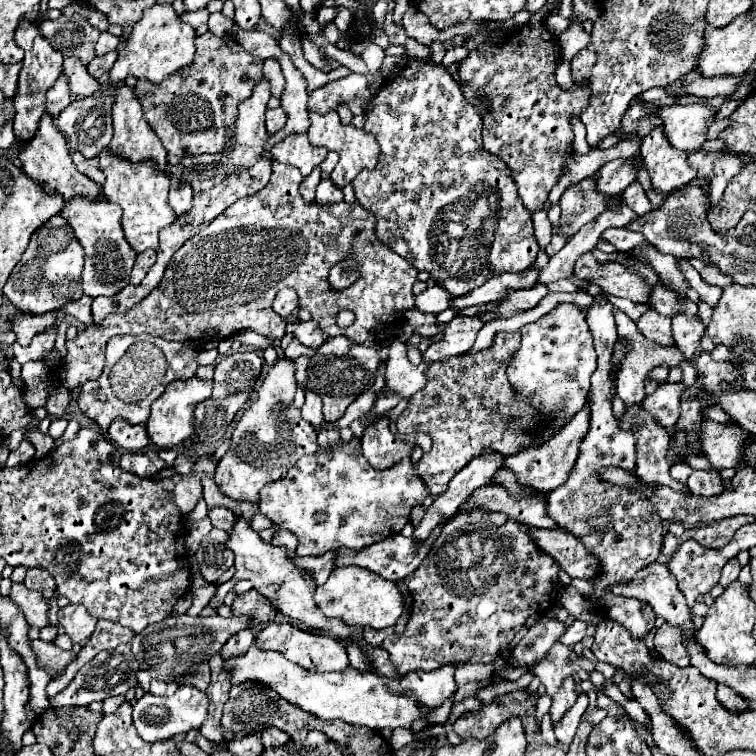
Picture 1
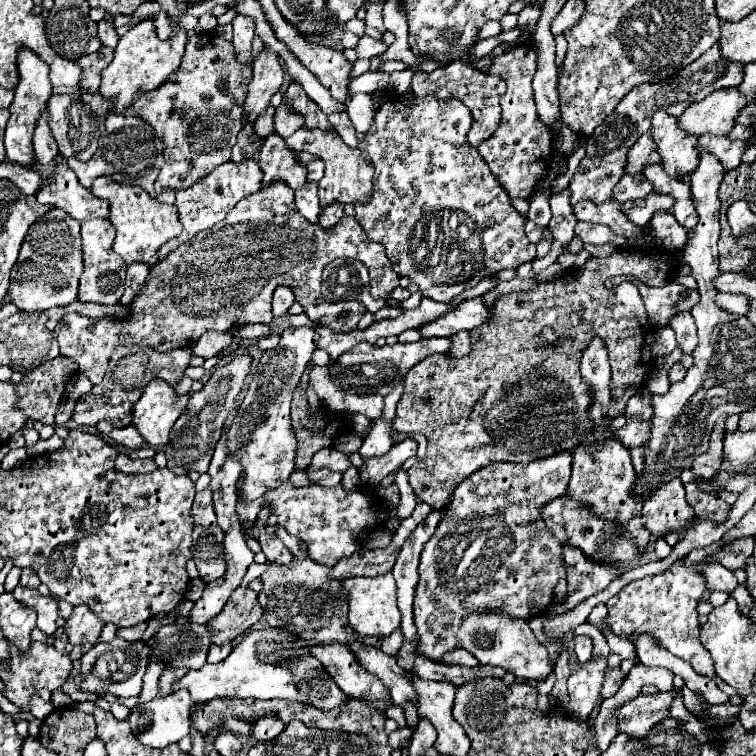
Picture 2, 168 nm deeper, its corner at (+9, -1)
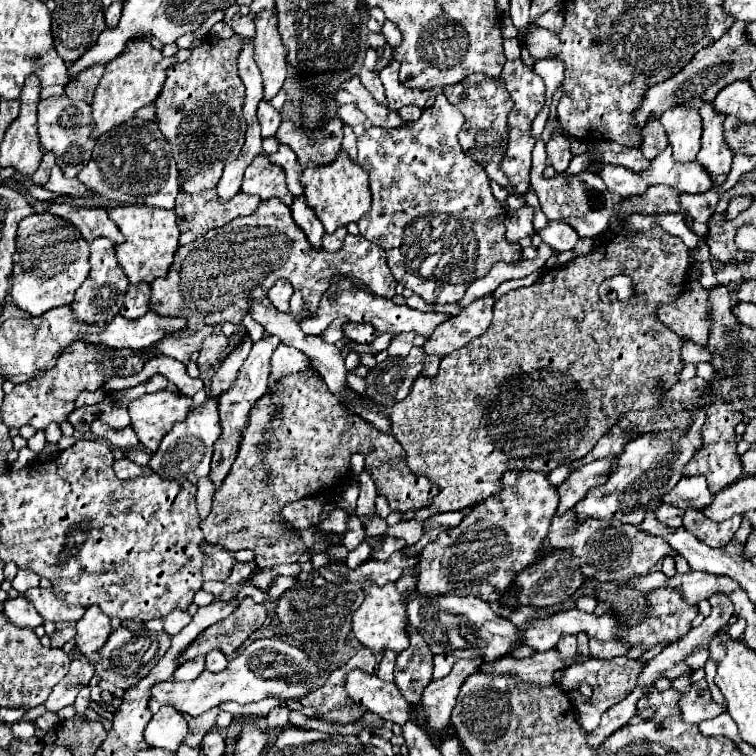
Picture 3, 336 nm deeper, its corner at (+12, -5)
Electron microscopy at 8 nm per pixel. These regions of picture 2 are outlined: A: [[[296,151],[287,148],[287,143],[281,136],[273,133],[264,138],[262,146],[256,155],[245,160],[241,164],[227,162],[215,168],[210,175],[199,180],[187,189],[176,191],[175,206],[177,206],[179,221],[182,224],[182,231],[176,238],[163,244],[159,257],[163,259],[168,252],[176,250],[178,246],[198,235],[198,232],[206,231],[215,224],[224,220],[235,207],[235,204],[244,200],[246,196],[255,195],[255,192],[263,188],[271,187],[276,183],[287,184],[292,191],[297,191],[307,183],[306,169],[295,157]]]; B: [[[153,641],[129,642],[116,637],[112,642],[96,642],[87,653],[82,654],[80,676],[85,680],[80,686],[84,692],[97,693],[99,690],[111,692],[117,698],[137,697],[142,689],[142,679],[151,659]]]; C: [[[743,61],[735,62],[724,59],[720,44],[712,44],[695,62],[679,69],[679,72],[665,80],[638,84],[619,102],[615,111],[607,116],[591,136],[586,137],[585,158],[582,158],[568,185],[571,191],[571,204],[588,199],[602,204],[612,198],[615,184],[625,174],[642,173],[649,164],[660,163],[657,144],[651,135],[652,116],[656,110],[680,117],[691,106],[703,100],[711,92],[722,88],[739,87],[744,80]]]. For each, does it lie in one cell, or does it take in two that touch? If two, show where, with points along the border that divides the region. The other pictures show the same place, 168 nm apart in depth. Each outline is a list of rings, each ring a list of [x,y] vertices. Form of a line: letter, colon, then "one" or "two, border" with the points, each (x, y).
A: two, border (255, 156), (255, 163), (262, 174), (260, 181), (262, 188)
B: one
C: two, border (649, 131), (645, 131), (627, 153), (626, 164), (623, 170), (625, 173)

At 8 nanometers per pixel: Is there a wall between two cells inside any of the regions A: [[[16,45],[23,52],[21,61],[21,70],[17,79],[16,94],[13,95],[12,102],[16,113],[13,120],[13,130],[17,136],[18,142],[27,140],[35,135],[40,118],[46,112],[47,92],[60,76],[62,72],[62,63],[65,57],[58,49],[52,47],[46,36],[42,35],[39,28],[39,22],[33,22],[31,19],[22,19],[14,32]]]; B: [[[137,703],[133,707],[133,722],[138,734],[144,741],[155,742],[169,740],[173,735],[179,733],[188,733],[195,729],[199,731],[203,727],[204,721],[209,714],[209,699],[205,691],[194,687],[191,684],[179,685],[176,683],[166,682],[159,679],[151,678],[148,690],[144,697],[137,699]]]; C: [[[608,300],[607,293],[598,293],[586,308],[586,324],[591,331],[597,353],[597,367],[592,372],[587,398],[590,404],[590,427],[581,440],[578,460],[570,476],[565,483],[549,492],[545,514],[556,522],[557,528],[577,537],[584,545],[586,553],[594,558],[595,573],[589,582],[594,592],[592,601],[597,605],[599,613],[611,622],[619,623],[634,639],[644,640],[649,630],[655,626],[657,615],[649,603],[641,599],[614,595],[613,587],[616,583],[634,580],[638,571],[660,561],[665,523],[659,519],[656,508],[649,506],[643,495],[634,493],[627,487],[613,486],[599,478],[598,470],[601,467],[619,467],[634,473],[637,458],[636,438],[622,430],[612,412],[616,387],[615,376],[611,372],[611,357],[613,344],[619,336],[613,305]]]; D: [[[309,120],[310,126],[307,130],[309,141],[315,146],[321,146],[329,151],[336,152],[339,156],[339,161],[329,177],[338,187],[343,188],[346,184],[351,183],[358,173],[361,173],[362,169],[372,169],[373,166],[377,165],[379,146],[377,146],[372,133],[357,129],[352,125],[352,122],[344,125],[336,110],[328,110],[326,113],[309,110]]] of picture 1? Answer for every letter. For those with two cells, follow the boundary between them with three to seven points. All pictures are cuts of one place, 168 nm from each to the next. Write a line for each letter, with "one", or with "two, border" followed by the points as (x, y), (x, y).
A: one
B: two, border (178, 686), (168, 696), (160, 696), (147, 691)
C: one
D: one

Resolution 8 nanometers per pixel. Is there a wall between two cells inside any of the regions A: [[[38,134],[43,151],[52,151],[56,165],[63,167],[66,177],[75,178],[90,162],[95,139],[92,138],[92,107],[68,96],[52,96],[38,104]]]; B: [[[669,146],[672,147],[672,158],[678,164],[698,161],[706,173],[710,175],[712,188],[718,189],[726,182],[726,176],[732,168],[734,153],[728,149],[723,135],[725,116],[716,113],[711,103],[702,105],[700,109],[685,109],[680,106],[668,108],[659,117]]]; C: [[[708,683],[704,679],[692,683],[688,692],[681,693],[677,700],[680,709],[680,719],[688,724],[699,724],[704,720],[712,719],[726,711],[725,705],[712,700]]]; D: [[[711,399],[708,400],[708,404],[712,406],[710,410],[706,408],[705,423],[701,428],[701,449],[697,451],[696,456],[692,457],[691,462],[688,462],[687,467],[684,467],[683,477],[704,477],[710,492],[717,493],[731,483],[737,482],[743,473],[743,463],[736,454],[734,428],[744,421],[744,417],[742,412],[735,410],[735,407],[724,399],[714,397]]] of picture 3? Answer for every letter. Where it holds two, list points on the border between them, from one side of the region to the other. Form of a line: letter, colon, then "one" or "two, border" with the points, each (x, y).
A: one
B: two, border (699, 109), (701, 134), (700, 147), (696, 155), (697, 160)
C: one
D: one

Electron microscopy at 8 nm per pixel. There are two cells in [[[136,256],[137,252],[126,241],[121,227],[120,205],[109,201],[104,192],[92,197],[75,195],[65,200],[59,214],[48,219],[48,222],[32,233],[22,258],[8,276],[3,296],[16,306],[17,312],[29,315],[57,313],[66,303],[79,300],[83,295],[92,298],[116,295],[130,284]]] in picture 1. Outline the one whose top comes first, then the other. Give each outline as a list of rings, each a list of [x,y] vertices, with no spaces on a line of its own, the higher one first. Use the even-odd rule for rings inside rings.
[[[106,194],[98,196],[75,195],[65,200],[59,211],[60,216],[71,227],[76,240],[85,253],[81,273],[83,295],[88,297],[116,295],[130,284],[130,275],[137,252],[130,247],[121,227],[121,207],[109,201]]]
[[[56,214],[32,233],[22,258],[8,276],[3,296],[16,306],[17,312],[29,315],[57,313],[69,301],[83,296],[81,273],[84,262],[84,250],[71,227],[60,214]]]

